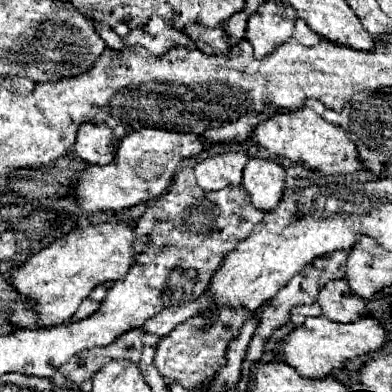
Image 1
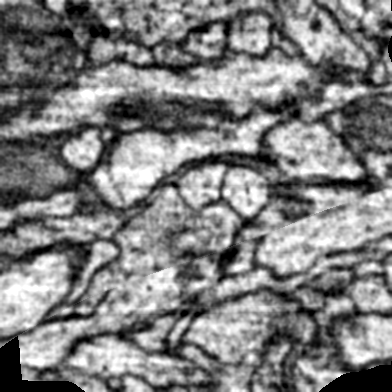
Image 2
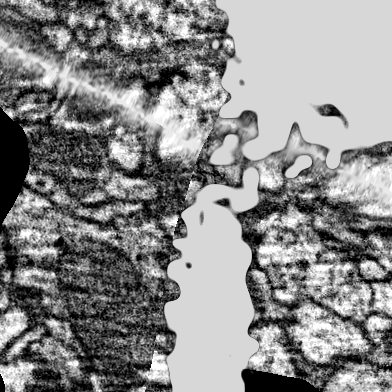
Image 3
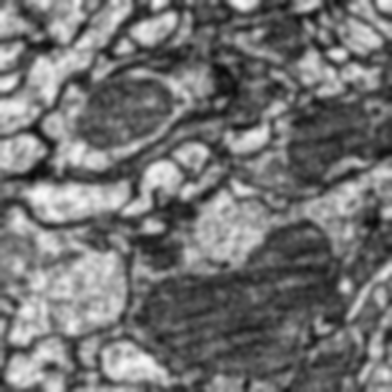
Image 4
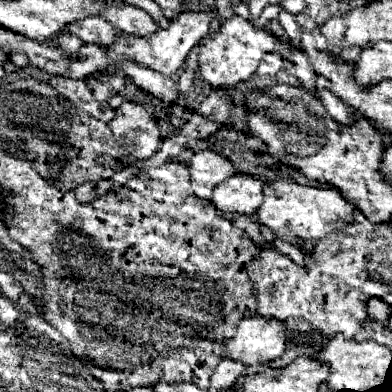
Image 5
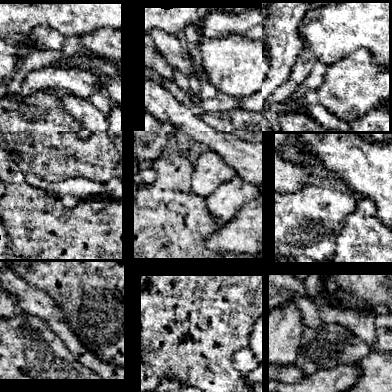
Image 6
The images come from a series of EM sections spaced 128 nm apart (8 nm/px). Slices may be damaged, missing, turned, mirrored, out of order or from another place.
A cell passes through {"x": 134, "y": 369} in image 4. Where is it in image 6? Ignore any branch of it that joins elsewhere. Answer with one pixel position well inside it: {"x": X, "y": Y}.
{"x": 274, "y": 338}

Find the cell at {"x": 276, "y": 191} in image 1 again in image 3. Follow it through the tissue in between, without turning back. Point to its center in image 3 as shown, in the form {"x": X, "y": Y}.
{"x": 263, "y": 168}

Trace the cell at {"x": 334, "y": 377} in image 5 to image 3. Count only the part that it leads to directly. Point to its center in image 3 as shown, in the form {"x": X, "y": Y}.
{"x": 318, "y": 333}

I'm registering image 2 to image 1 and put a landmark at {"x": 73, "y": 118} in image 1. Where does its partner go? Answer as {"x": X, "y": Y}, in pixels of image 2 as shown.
{"x": 55, "y": 126}

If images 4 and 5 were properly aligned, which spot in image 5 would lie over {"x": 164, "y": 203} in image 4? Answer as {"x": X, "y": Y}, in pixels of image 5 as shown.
{"x": 213, "y": 195}

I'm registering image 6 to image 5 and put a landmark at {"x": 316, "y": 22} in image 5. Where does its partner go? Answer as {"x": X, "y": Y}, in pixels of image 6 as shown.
{"x": 313, "y": 25}

